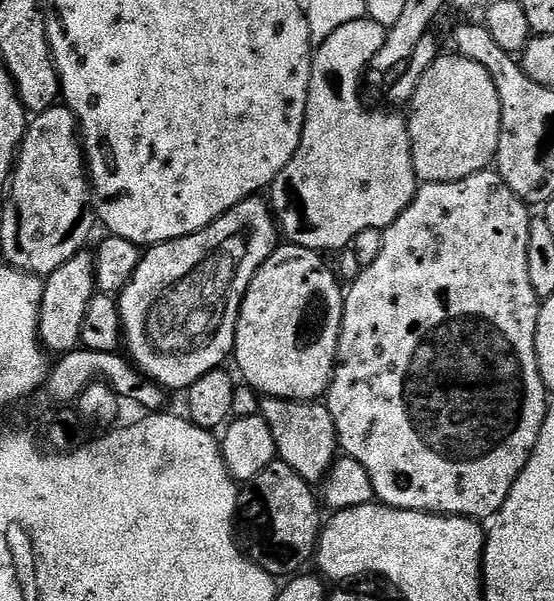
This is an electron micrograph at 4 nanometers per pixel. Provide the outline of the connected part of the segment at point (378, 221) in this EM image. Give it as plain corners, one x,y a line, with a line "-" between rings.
368,17
359,21
351,21
347,25
335,29
335,33
331,33
331,37
327,37
327,41
323,41
313,52
313,68
311,69
311,81
309,82
305,124
299,141
299,149
295,149
295,157
291,157
291,161
287,161
283,173
279,173
279,177
275,177
272,187
268,188
267,191
267,202
272,210
273,218
277,221
280,234
288,242
294,243
296,247
311,249
318,253
341,251
356,235
361,235
364,231
378,230
377,232
380,232
382,229
390,227
399,217
399,213
403,213
403,209
407,209
407,205
415,197
419,180
413,168
413,146
409,140
409,124
406,116
404,114
396,115
395,112
397,111
393,109
390,109
391,111
368,111
361,104
361,74
364,73
365,67
367,71
367,68
372,64
373,55
379,49
383,49
386,30
383,25
377,24

